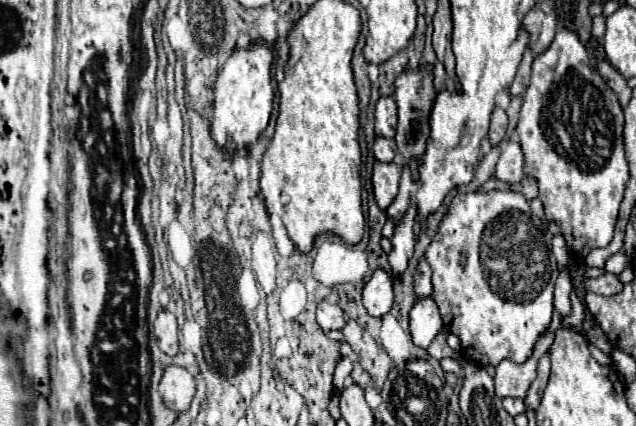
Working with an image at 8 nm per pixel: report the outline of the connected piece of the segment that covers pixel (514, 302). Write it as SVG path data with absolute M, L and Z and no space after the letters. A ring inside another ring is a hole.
M474 191L458 193L452 199L426 249L426 261L432 267L432 299L440 309L444 331L460 339L464 357L484 367L496 367L502 359L524 363L532 357L536 341L550 327L552 319L556 279L550 267L550 239L552 235L542 227L540 219L532 217L530 205L520 193Z

